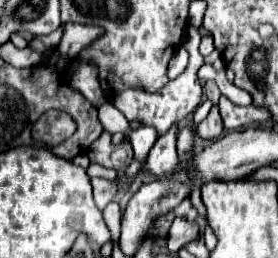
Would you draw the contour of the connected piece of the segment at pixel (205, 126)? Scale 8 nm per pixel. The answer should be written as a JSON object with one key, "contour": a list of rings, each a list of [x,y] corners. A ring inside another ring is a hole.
{"contour":[[[212,106],[210,114],[196,126],[196,134],[200,138],[214,140],[214,138],[220,138],[222,132],[224,132],[224,126],[222,126],[222,118],[220,118],[220,112],[218,112],[218,106]]]}

